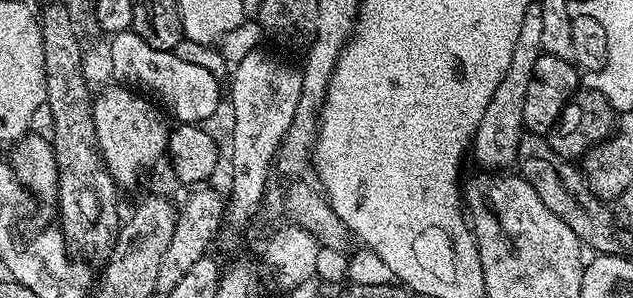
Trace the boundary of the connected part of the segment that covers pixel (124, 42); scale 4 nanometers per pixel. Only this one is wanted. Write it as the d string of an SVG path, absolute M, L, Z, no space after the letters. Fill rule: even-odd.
M133 29L113 35L109 42L110 66L114 69L115 76L118 77L115 79L126 84L133 84L135 87L143 86L143 88L138 87L143 91L151 90L151 92L146 92L153 95L167 111L170 109L178 117L179 123L205 123L205 118L212 117L221 102L223 105L224 90L223 87L222 90L218 87L219 75L208 68L180 60L173 50L161 50L152 48L152 44L144 44L144 40L140 40L140 36L136 36ZM130 82L135 82L135 84Z

